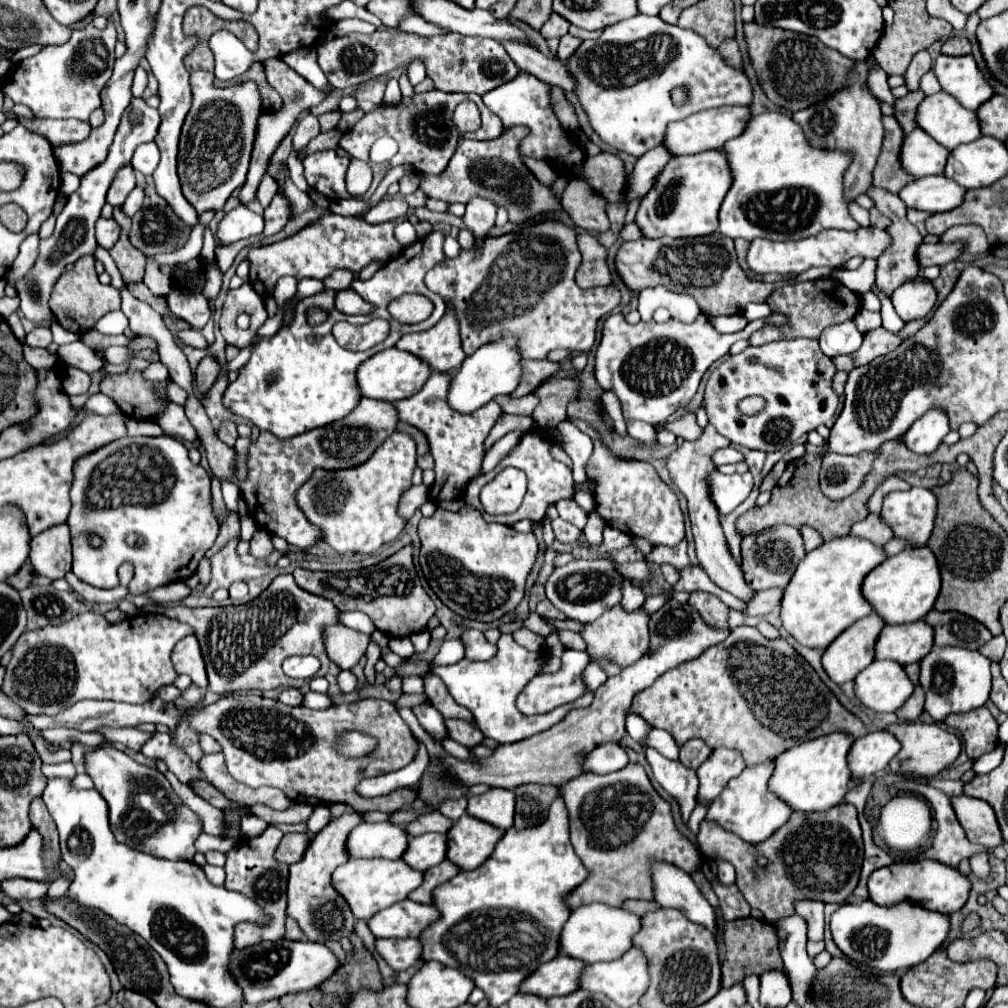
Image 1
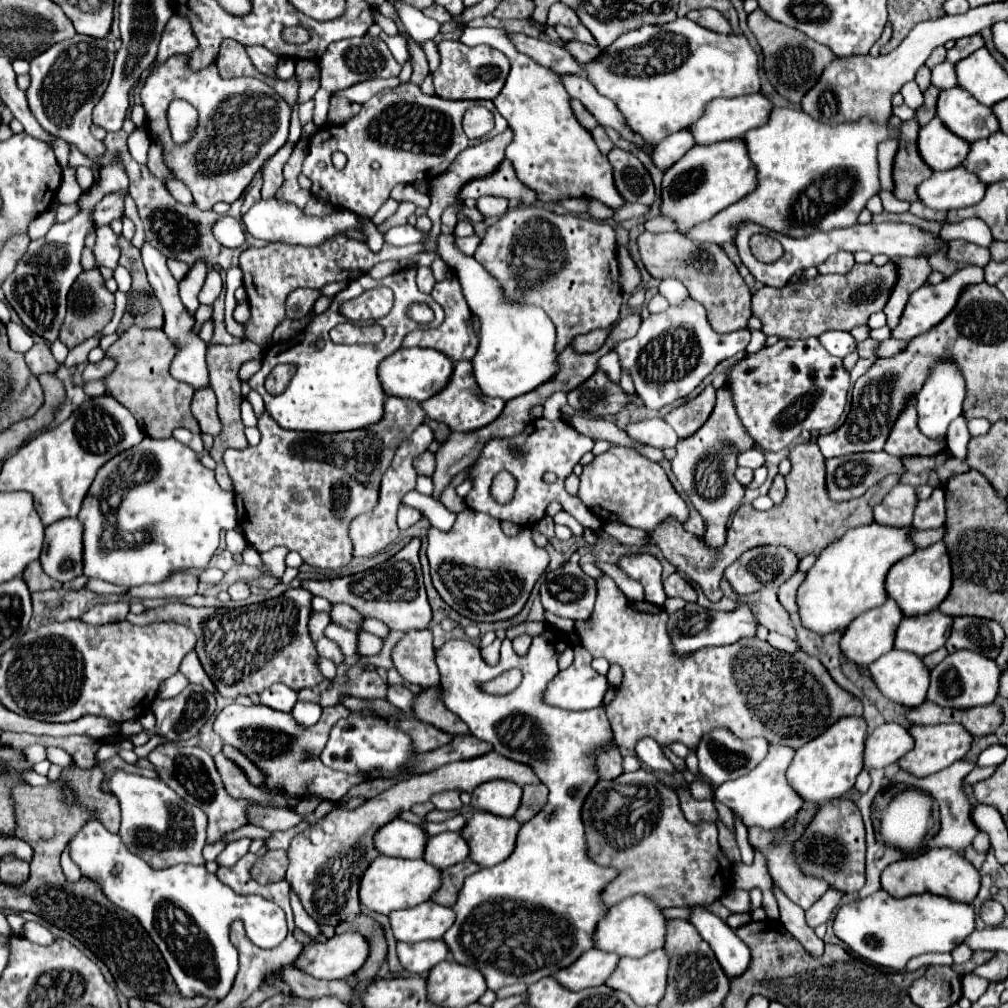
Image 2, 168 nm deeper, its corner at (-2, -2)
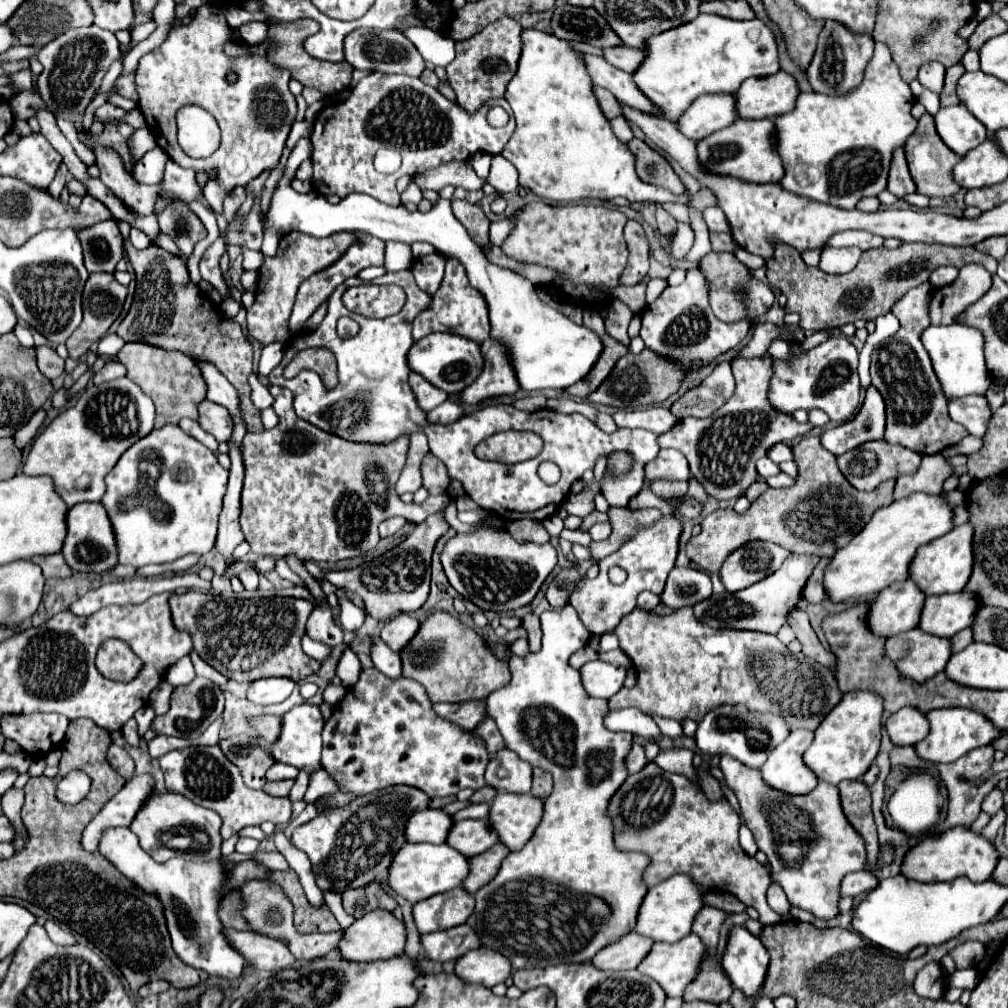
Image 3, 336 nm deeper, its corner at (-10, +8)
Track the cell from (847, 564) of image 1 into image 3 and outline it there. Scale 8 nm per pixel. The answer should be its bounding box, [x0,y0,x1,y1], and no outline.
[823,494,953,602]

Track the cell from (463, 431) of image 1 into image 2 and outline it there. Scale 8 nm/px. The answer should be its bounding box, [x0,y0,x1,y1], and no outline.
[421,360,505,432]

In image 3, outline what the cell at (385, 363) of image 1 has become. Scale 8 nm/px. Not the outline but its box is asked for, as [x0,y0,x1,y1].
[407,334,481,394]

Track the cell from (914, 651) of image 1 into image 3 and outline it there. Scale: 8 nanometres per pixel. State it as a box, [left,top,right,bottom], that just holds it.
[919,592,977,638]

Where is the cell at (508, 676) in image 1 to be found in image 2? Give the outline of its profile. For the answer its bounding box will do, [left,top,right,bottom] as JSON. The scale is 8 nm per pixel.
[435,626,617,990]

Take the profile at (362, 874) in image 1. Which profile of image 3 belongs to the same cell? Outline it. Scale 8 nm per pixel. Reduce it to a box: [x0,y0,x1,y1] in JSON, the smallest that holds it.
[389,844,469,904]

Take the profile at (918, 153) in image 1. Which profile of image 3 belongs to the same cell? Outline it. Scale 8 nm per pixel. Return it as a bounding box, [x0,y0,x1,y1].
[935,104,987,156]

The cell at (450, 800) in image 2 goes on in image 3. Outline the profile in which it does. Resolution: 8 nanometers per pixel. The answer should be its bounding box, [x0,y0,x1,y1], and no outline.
[321,668,489,798]

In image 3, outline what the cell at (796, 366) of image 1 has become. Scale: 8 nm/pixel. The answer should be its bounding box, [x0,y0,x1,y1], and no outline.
[769,336,859,422]

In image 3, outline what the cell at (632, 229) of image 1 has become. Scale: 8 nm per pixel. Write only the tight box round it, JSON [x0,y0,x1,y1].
[689,186,717,212]

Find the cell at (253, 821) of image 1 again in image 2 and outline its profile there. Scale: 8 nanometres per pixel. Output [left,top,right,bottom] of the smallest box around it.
[217,838,251,866]

